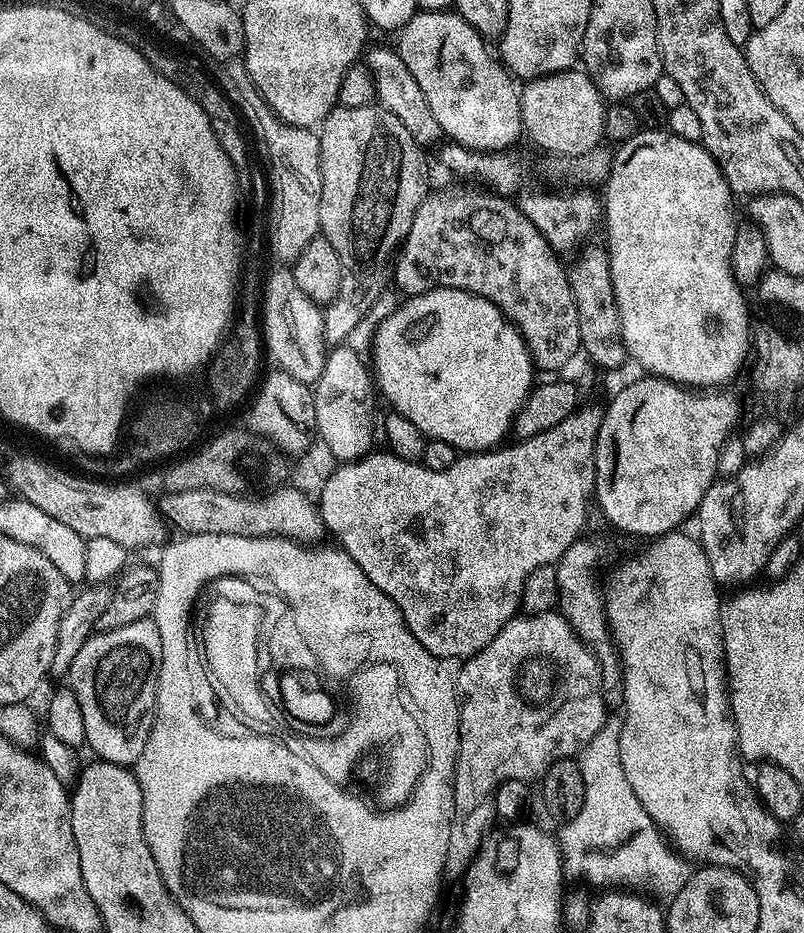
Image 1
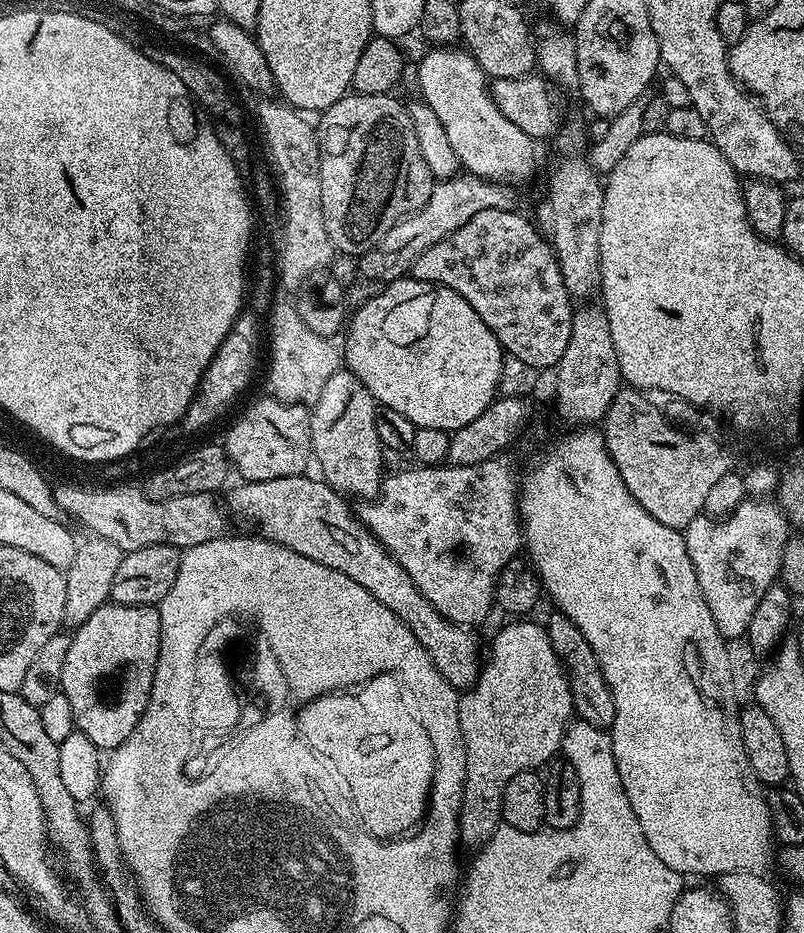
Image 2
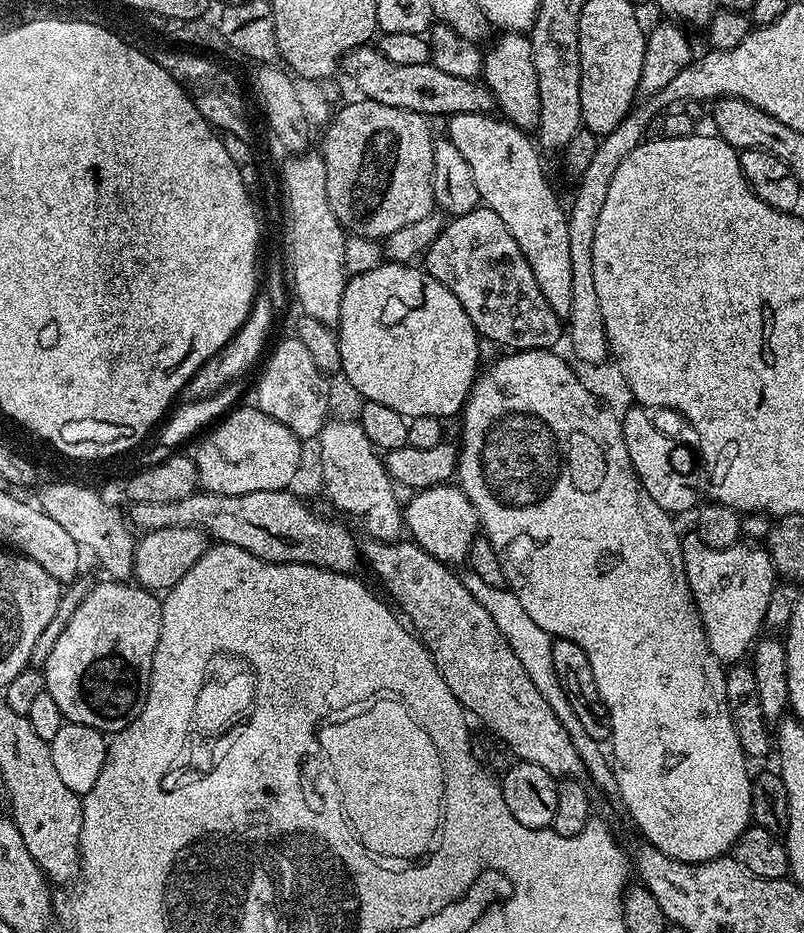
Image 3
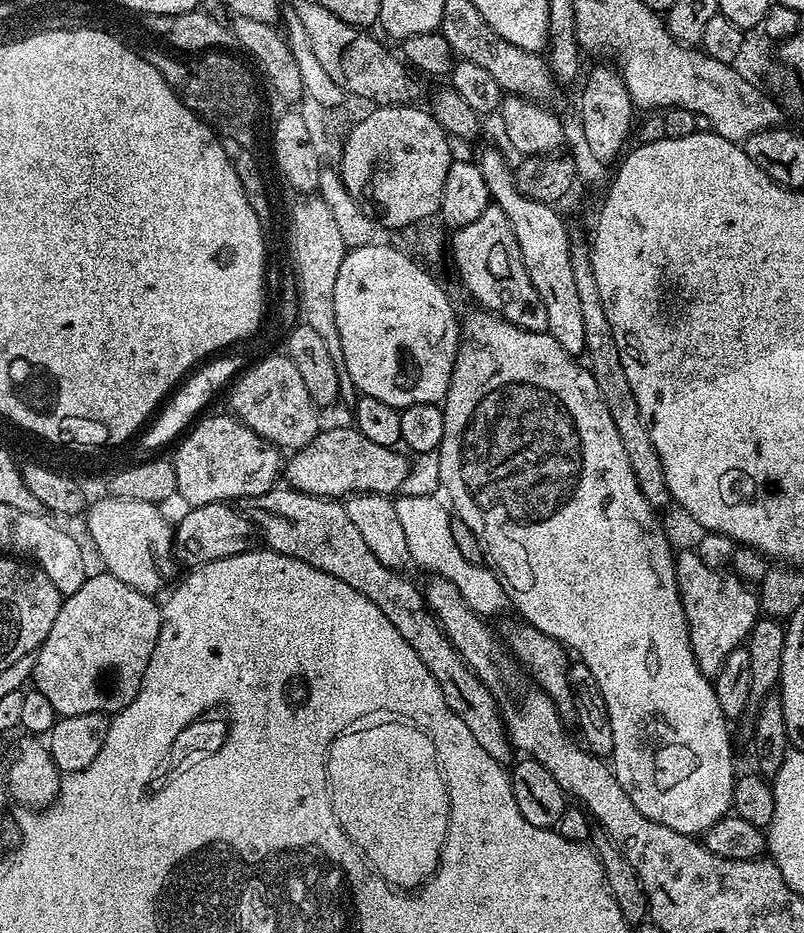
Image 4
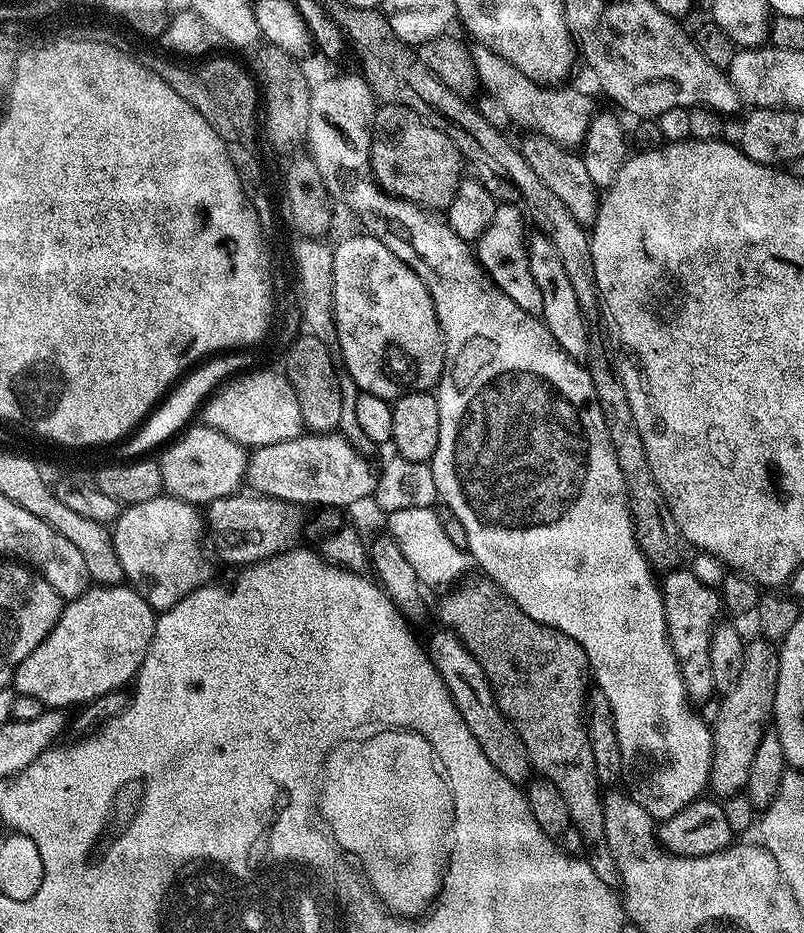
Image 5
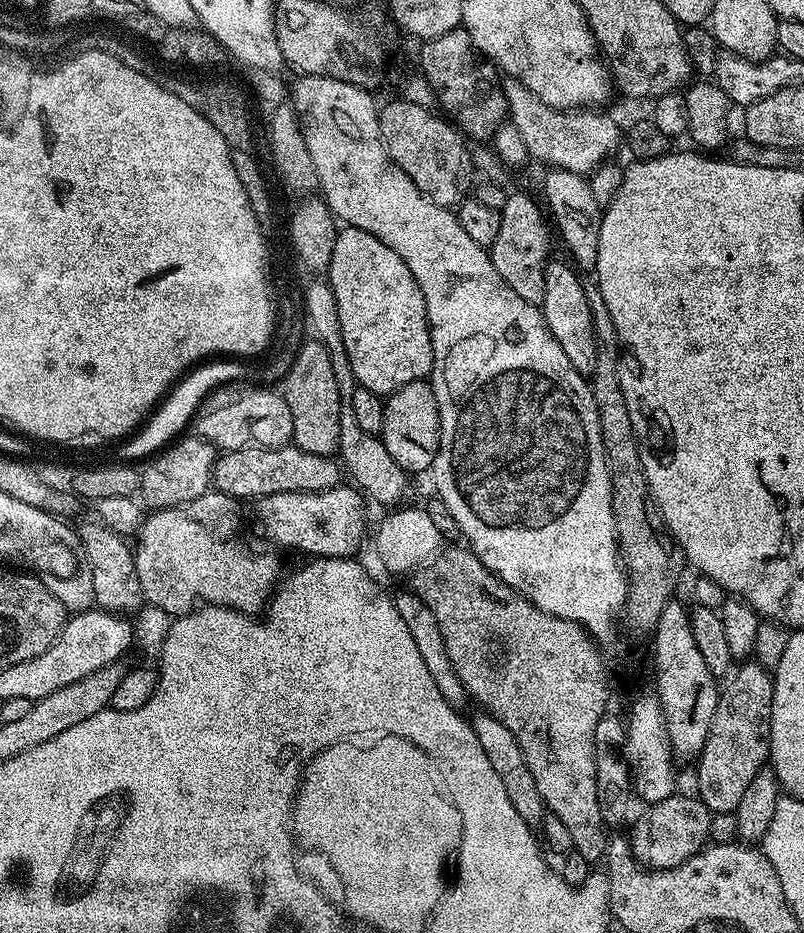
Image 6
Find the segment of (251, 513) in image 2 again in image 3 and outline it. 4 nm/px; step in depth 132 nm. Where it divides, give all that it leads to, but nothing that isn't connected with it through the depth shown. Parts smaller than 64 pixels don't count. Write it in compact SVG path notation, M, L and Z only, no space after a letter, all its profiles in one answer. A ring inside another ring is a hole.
M369 539L367 543L368 545L365 543L362 548L363 559L366 564L368 560L369 566L376 571L377 578L384 583L385 590L392 595L391 603L406 617L407 623L414 629L420 643L432 653L434 666L438 666L450 694L458 698L465 713L473 717L476 715L482 723L489 724L493 734L516 755L517 761L534 762L542 766L542 770L557 778L583 777L582 774L585 775L586 769L581 749L574 746L570 734L551 710L549 702L539 694L525 667L511 649L510 642L495 626L485 607L474 600L463 579L459 575L456 577L452 573L455 571L449 565L435 560L415 542L383 544L380 540Z

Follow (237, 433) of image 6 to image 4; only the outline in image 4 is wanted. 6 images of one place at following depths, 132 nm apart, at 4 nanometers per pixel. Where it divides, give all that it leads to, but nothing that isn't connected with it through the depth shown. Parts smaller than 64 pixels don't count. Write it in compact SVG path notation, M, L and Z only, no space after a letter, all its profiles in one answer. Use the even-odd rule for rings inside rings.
M271 354L265 355L265 360L257 359L254 366L254 372L244 372L245 380L241 381L235 397L230 401L231 415L281 450L306 446L322 431L321 409L304 391L300 375L287 360L278 360Z

